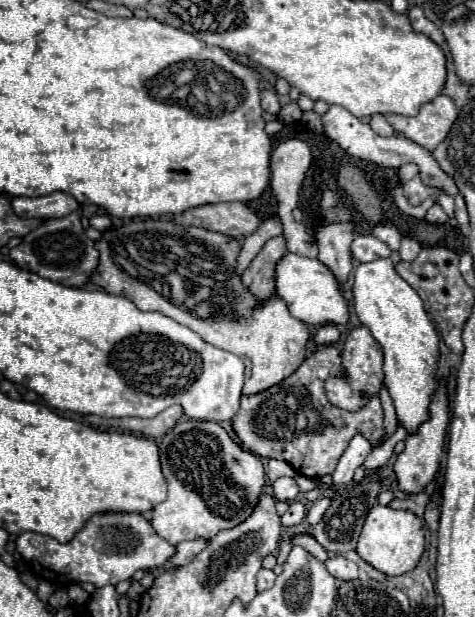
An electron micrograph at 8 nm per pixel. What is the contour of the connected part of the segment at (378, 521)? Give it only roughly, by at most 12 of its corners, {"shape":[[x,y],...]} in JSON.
{"shape":[[375,506],[359,556],[389,576],[411,572],[425,550],[423,520]]}

